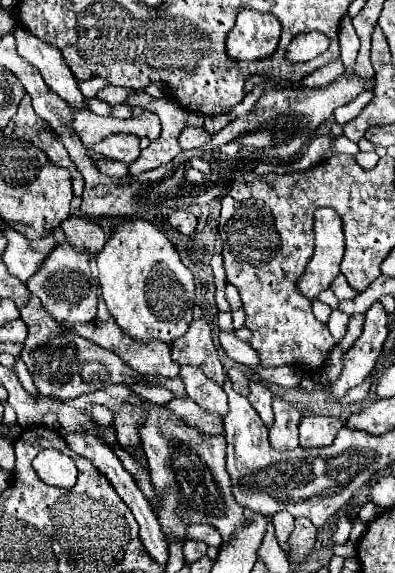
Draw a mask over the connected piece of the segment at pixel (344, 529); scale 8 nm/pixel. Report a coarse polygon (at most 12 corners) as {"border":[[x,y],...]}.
{"border":[[341,516],[337,522],[335,544],[345,544],[349,540],[351,522]]}

